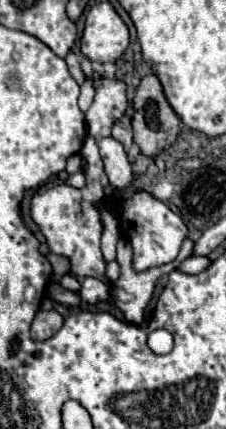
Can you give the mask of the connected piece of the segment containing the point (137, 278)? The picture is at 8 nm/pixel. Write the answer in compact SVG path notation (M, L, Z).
M119 239L119 243L117 243L117 261L119 261L119 265L121 265L121 277L119 277L117 281L113 281L113 285L111 285L111 295L113 295L113 299L115 299L115 305L125 313L125 319L127 319L129 323L141 325L145 305L147 305L147 303L151 301L151 297L153 297L153 289L155 289L157 281L161 279L161 275L171 273L173 269L177 269L177 267L181 265L181 261L185 261L187 257L191 257L191 255L193 255L193 247L195 247L195 243L193 243L191 239L185 239L183 247L181 247L181 251L179 251L179 255L177 255L177 259L175 259L173 263L167 263L167 265L163 265L163 267L159 267L159 269L137 271L137 269L133 267L133 251L131 251L131 247L129 247L129 241Z

